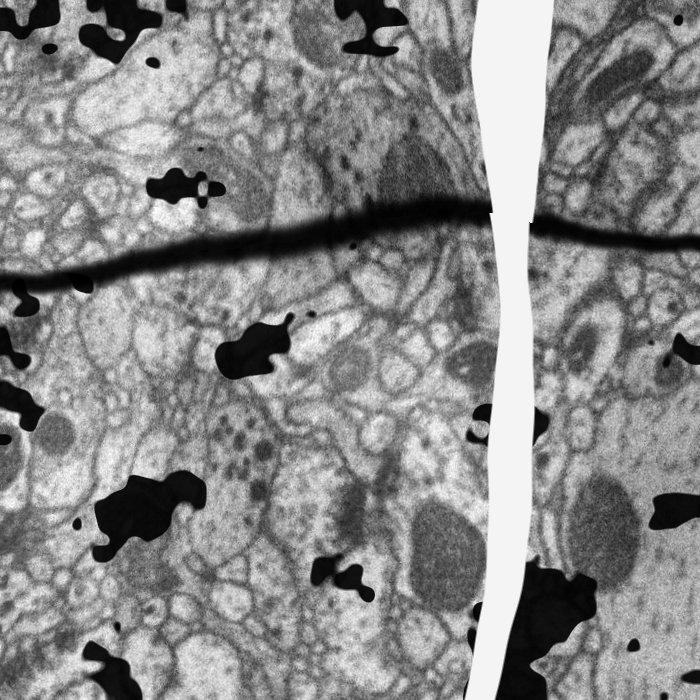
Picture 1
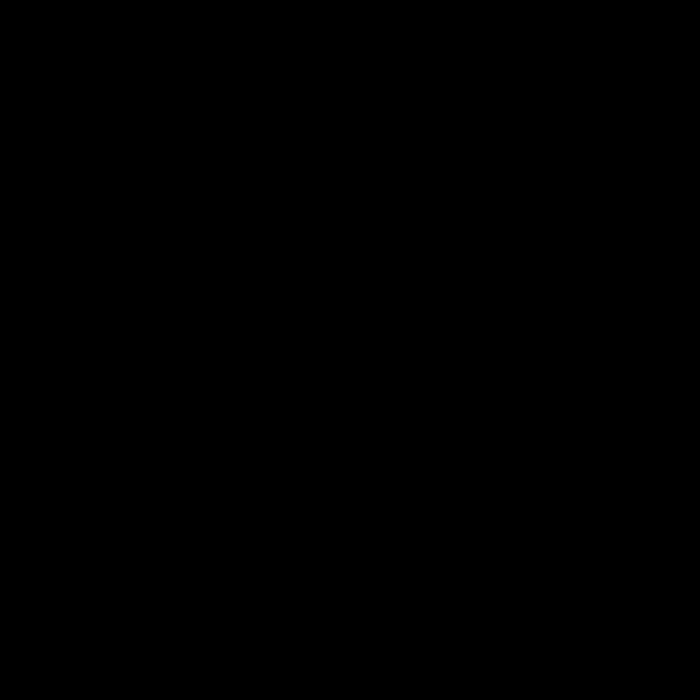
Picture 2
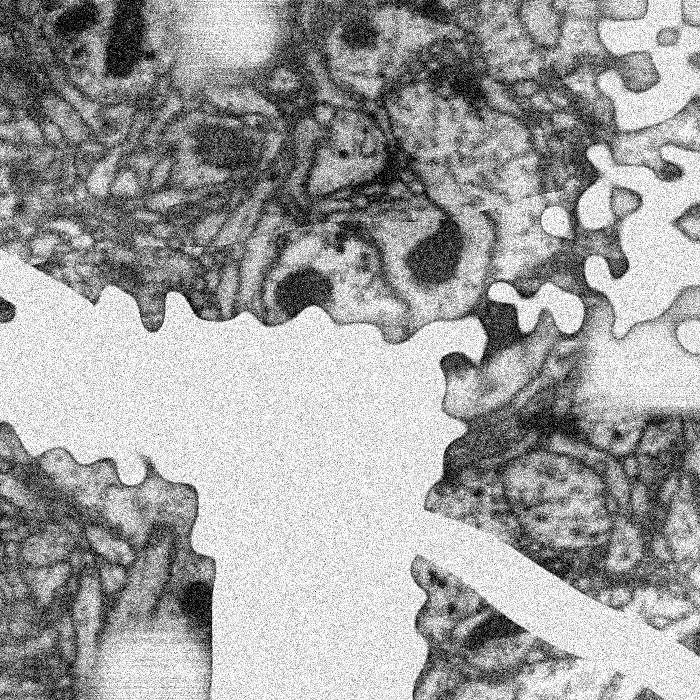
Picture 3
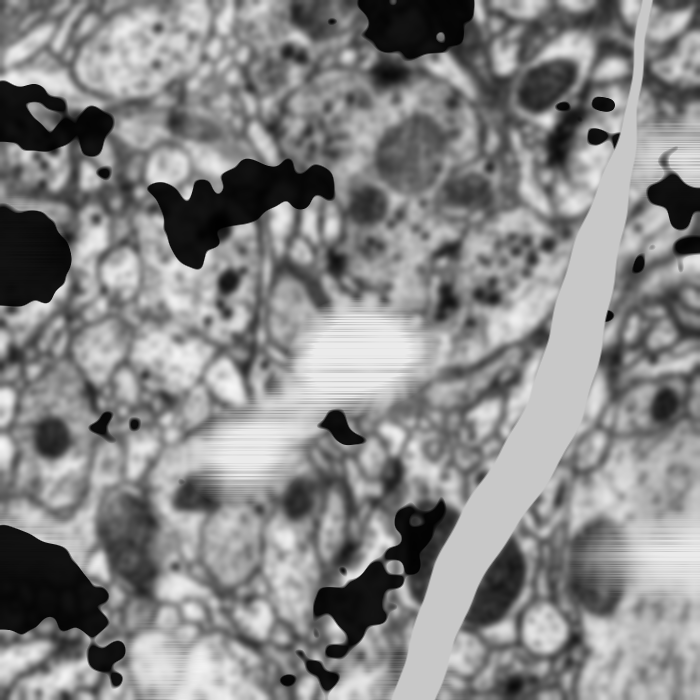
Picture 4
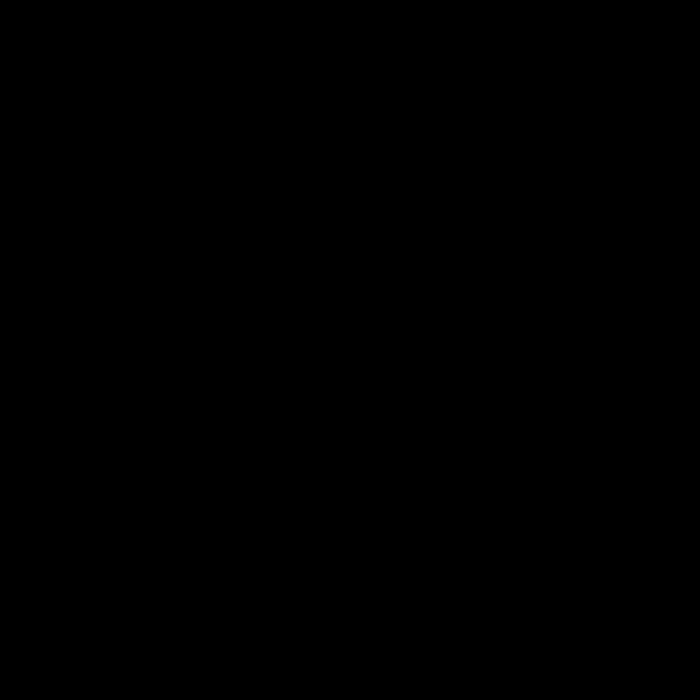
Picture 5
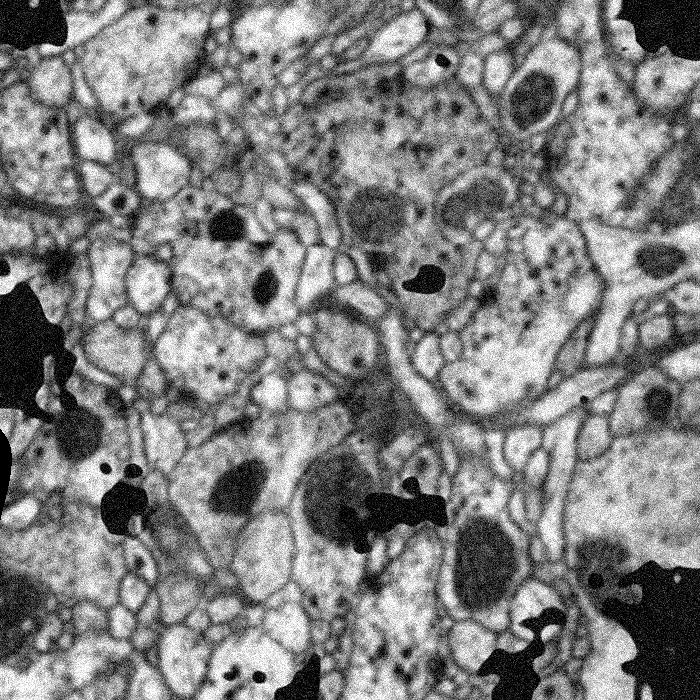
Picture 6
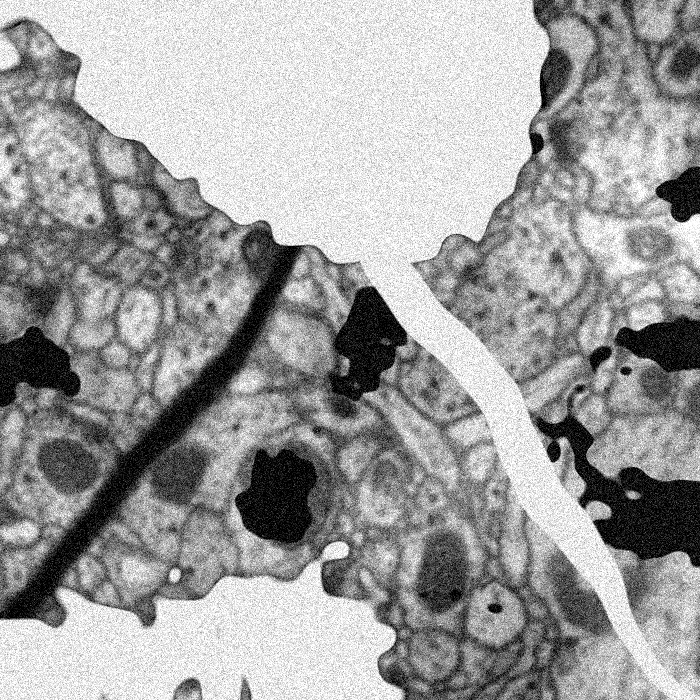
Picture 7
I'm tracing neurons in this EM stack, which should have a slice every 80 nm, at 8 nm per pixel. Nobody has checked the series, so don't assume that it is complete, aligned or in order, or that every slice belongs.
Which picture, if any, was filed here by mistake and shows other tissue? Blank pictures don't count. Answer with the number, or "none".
3

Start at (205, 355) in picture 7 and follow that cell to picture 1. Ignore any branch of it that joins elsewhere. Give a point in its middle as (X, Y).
(163, 343)

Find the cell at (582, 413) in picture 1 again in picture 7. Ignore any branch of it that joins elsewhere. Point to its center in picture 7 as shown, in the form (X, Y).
(591, 420)

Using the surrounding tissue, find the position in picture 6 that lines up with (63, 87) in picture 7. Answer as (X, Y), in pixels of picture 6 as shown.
(43, 69)

